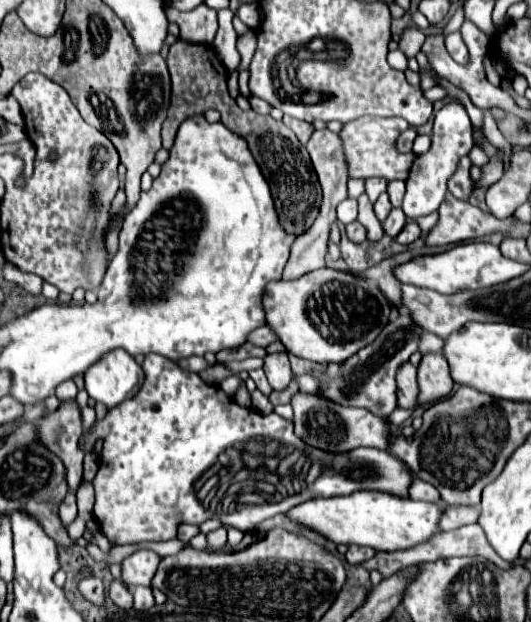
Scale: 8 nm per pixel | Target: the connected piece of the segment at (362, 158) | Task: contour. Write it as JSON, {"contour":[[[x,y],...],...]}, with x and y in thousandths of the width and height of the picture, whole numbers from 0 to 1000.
{"contour":[[[680,188],[672,195],[661,195],[650,201],[642,211],[653,262],[657,262],[657,278],[661,285],[725,285],[729,291],[740,288],[766,288],[774,265],[782,259],[782,246],[751,246],[744,240],[744,223],[755,211],[763,211],[770,198],[763,191],[718,191],[718,188]]]}

